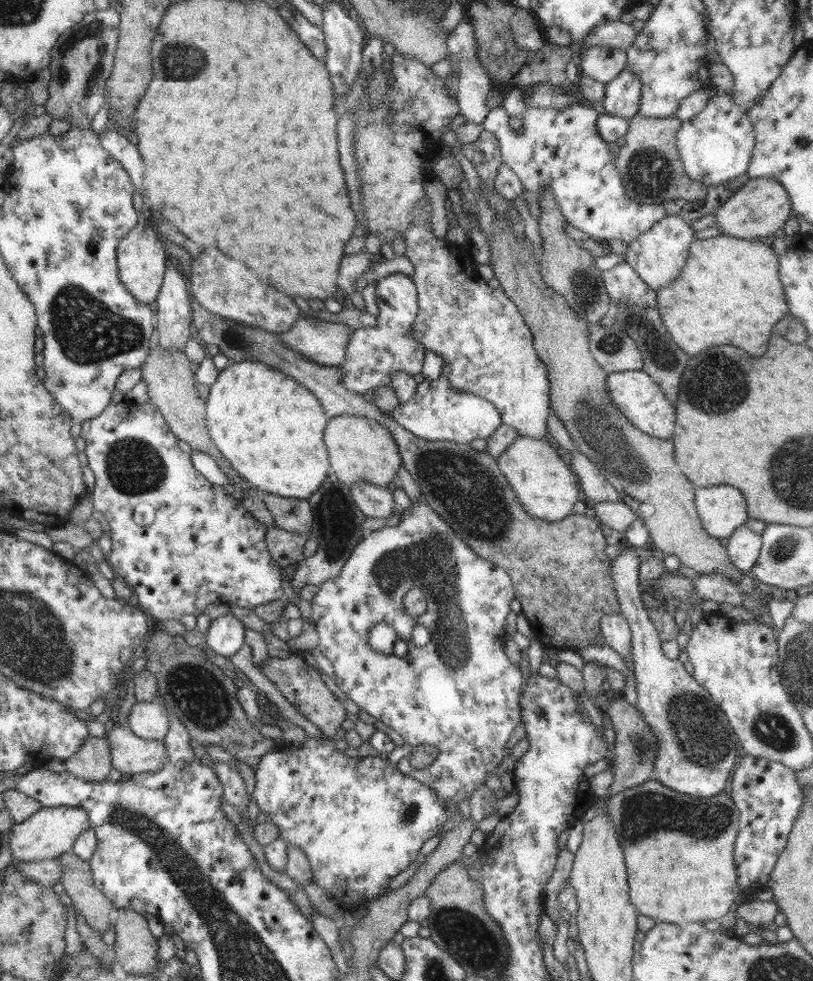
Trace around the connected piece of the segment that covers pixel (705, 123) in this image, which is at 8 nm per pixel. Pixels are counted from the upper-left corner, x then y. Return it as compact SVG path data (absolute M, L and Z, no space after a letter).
M724 92L708 100L706 108L693 118L682 121L676 134L676 148L684 173L707 188L739 177L745 179L754 150L756 132L744 111L740 110Z

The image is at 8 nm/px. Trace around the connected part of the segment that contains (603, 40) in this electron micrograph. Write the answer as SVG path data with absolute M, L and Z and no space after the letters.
M620 20L598 26L595 32L590 33L585 40L584 47L601 44L610 48L625 51L633 45L637 31L631 24Z

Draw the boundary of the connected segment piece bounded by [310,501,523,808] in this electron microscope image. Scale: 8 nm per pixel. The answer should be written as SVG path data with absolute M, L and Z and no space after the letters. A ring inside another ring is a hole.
M426 501L421 503L413 502L409 511L402 511L401 521L396 526L386 526L380 530L370 532L353 548L348 560L344 563L340 576L334 580L330 580L322 583L318 586L319 590L312 604L312 618L311 623L316 625L316 630L319 637L319 647L317 651L324 654L328 661L333 666L336 686L360 707L361 710L368 713L372 718L375 718L379 722L383 722L386 726L396 730L406 743L410 744L414 748L412 753L417 749L417 746L434 747L438 750L438 755L435 761L424 769L416 769L410 765L410 761L407 759L400 760L397 763L398 770L425 784L428 788L434 790L435 794L439 795L442 799L444 806L450 806L452 802L458 804L461 800L469 800L475 788L485 784L486 779L490 774L495 772L495 768L502 762L502 759L507 756L507 744L510 734L514 732L514 729L521 724L520 718L522 718L522 711L520 711L519 696L521 695L522 686L522 672L517 665L514 665L507 658L504 653L504 646L507 638L507 633L504 630L504 626L507 624L506 619L511 612L510 605L515 599L515 590L512 585L510 576L504 571L503 568L496 566L491 560L480 558L475 552L464 544L464 541L450 528L450 525L439 515L430 508L430 505ZM418 586L421 592L426 596L427 608L426 612L422 616L418 616L418 619L412 618L412 616L406 616L404 612L404 604L402 600L406 592L410 588ZM384 622L398 633L398 639L408 644L408 654L404 658L395 657L394 654L390 656L384 656L384 654L378 654L374 652L370 646L368 646L368 633L374 625ZM414 624L420 624L424 628L430 631L430 643L426 647L414 647L410 643L410 636L412 636L412 626Z

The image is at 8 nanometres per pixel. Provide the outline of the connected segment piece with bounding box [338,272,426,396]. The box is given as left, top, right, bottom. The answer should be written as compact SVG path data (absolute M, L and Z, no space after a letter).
M393 272L388 276L382 277L376 283L375 293L379 308L377 325L374 327L374 330L363 329L349 334L345 361L344 364L338 367L338 370L342 372L342 377L340 378L344 388L347 391L362 396L365 392L374 392L374 389L379 386L389 385L392 378L398 376L398 372L404 372L404 374L410 374L410 376L419 379L424 366L426 348L414 338L411 331L413 322L419 311L419 304L417 301L417 288L410 275Z

